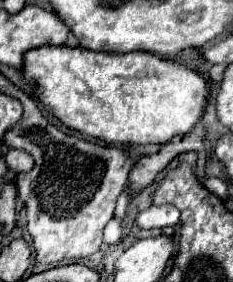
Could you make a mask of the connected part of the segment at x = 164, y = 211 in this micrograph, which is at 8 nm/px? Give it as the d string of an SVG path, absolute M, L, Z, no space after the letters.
M151 204L137 216L139 228L165 228L165 226L175 226L177 222L179 222L179 210L173 204L163 204L163 206Z

